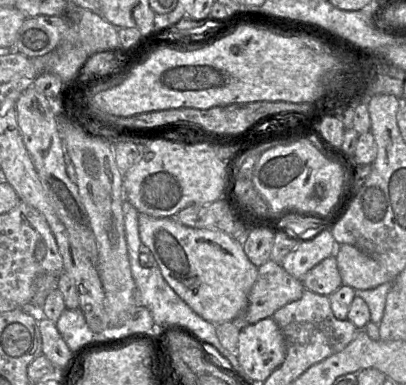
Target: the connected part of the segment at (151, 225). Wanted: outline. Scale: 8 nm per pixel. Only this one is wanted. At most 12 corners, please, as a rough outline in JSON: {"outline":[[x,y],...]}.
{"outline":[[139,213],[163,278],[213,324],[257,279],[240,240]]}

